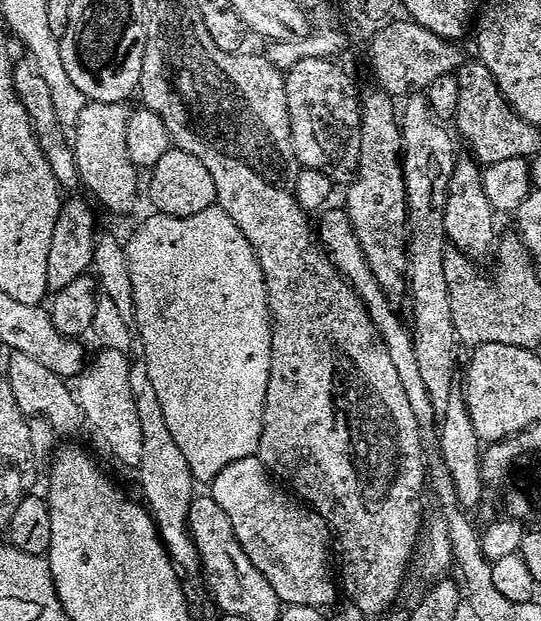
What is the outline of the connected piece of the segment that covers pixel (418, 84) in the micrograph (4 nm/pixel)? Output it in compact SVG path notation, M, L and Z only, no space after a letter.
M399 18L388 26L383 26L371 37L370 42L372 45L368 48L368 60L372 63L372 72L376 75L377 82L380 83L377 85L396 98L413 90L427 89L434 78L442 78L442 74L447 72L455 73L466 59L466 53L459 48L459 43L443 40L411 18Z

